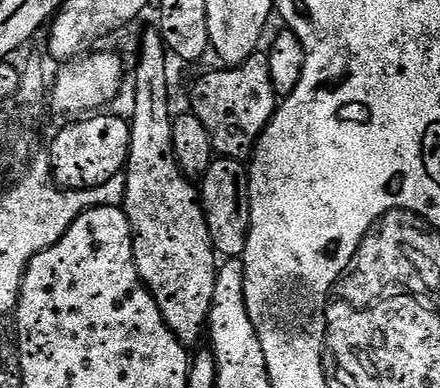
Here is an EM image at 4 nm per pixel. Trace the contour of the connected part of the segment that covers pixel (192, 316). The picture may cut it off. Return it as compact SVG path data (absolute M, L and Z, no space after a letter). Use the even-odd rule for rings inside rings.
M151 51L147 59L137 59L139 80L135 83L135 116L130 116L131 149L127 158L125 178L127 192L123 194L121 204L127 212L127 220L131 223L131 240L135 264L143 283L151 296L157 301L157 309L161 309L161 317L169 325L169 329L184 345L192 345L199 338L204 338L209 327L211 306L215 300L221 268L221 259L211 240L207 213L203 208L201 191L195 187L187 176L177 157L173 143L173 114L167 108L167 73L169 63L159 63L159 55Z

